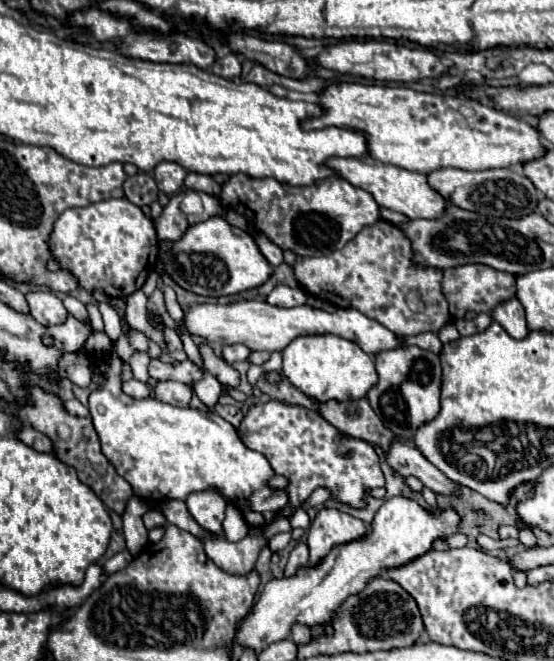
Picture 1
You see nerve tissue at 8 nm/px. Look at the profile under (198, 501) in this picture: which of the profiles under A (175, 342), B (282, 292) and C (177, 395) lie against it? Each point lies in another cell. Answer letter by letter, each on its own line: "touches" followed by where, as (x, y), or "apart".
A: apart
B: apart
C: apart

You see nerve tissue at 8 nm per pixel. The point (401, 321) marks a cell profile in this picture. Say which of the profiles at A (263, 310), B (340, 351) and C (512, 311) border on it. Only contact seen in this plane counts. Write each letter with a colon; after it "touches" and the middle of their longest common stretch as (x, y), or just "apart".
A: touches (370, 317)
B: apart
C: apart

